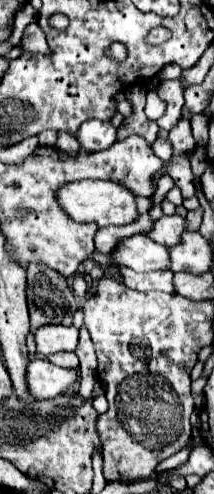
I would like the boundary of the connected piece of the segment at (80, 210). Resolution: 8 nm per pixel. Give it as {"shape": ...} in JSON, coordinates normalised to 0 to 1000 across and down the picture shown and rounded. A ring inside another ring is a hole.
{"shape":[[[355,364],[355,368],[299,372],[290,381],[262,385],[262,409],[336,445],[439,449],[458,453],[458,462],[523,457],[523,453],[561,457],[645,441],[626,393],[598,389],[579,377],[523,372],[505,364]]]}

